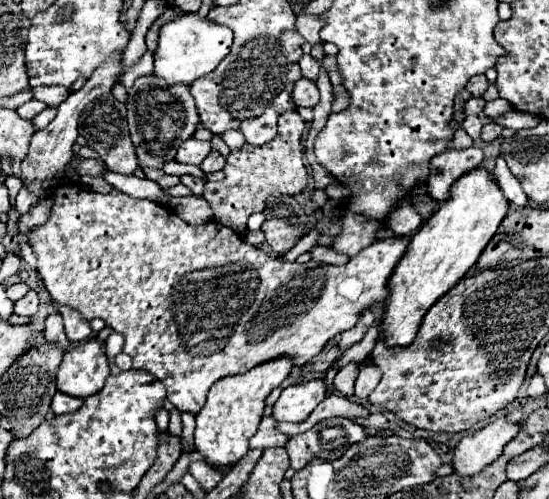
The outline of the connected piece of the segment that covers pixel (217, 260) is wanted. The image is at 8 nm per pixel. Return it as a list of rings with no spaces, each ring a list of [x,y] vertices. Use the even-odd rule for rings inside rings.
[[[67,183],[67,185],[59,185],[53,193],[55,197],[55,205],[51,209],[51,217],[45,225],[37,227],[35,231],[29,233],[31,237],[31,247],[33,253],[37,257],[37,271],[41,273],[45,287],[49,291],[49,295],[63,305],[69,305],[73,309],[77,309],[87,321],[99,317],[103,319],[113,331],[121,333],[125,337],[125,345],[123,351],[127,355],[133,357],[133,369],[137,371],[145,371],[149,375],[153,375],[155,379],[159,379],[165,385],[167,391],[167,399],[173,403],[173,407],[177,411],[187,411],[197,415],[201,411],[201,407],[205,405],[207,393],[211,389],[211,385],[223,377],[229,375],[241,375],[247,373],[249,369],[279,359],[279,357],[289,357],[293,361],[293,365],[303,367],[307,365],[317,353],[323,351],[323,347],[329,343],[329,339],[333,339],[337,333],[343,333],[347,329],[351,329],[361,311],[367,309],[373,303],[385,301],[389,289],[387,289],[387,281],[395,269],[395,265],[399,263],[399,259],[403,257],[409,239],[401,239],[401,237],[393,237],[393,239],[383,239],[383,241],[375,241],[373,245],[369,245],[367,249],[359,251],[355,257],[351,257],[351,261],[347,265],[325,265],[325,263],[287,263],[283,259],[275,259],[269,257],[265,251],[249,245],[247,241],[243,241],[235,231],[231,231],[229,227],[223,227],[221,223],[203,223],[203,225],[189,225],[183,223],[183,219],[179,219],[179,215],[173,215],[171,209],[155,203],[155,201],[147,201],[147,199],[135,199],[129,197],[117,189],[113,189],[111,193],[95,193],[91,189],[87,189],[85,185],[77,185],[77,183]]]

